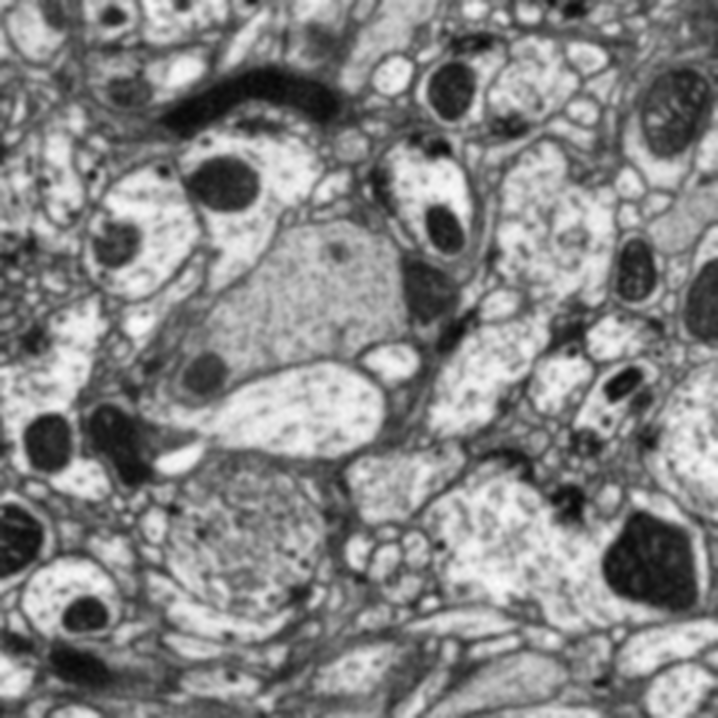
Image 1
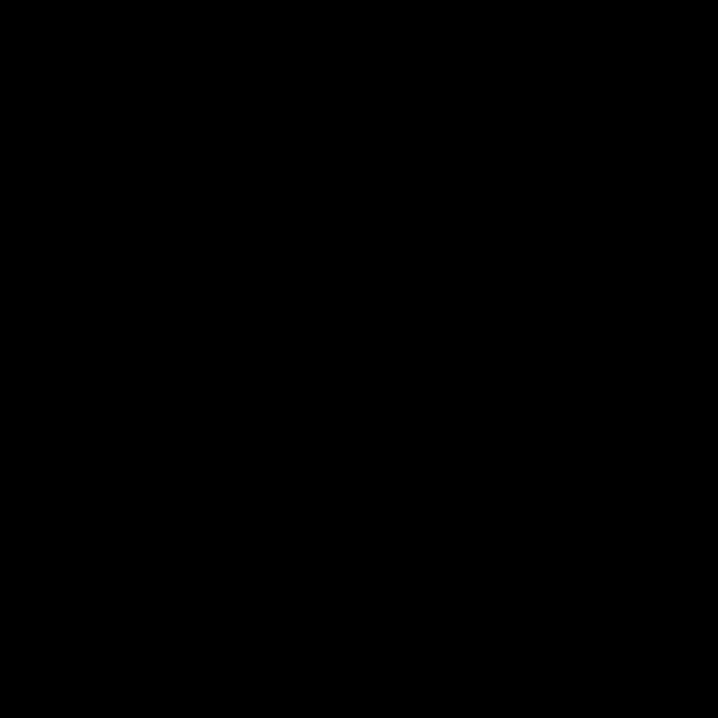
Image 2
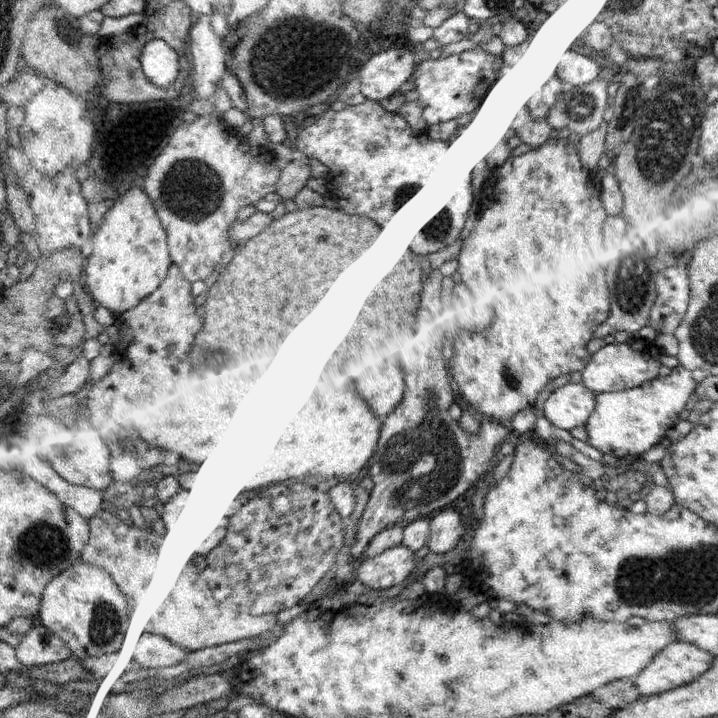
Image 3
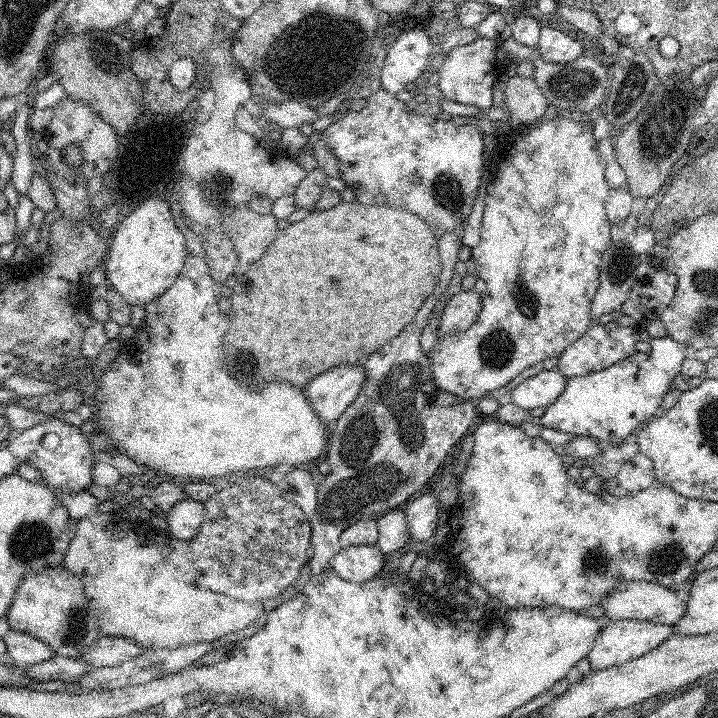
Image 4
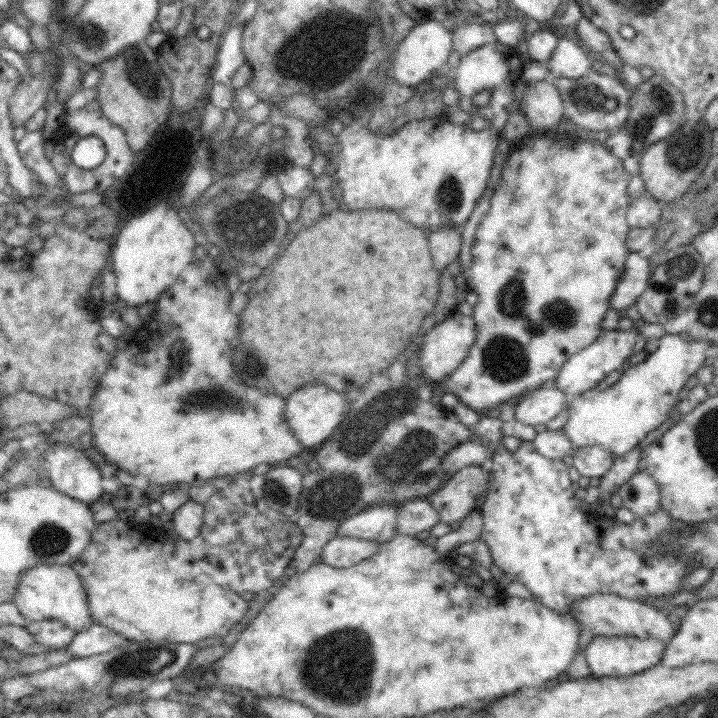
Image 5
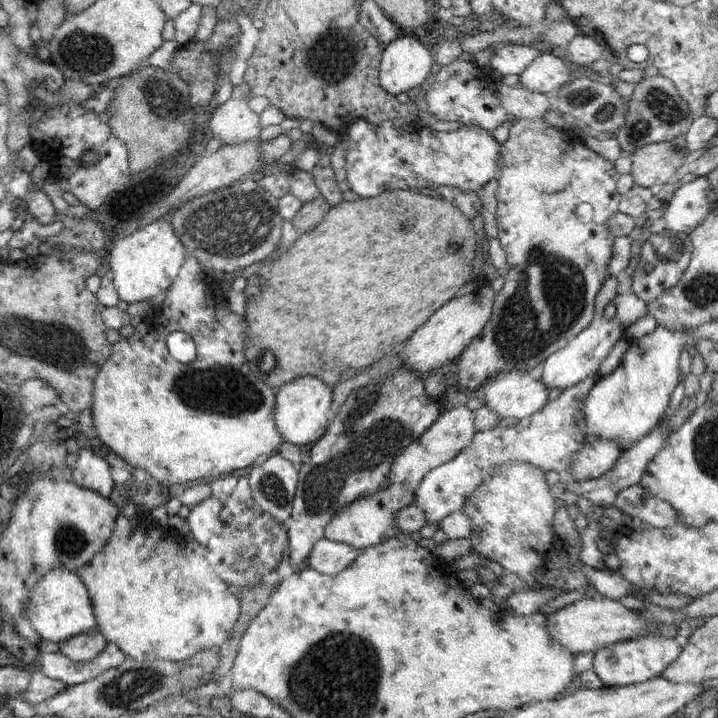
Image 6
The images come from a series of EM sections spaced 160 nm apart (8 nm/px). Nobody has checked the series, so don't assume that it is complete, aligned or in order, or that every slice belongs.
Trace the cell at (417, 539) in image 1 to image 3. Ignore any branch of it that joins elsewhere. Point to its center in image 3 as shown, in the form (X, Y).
(446, 529)

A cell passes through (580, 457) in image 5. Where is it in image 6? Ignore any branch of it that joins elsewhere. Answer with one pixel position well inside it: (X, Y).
(599, 456)

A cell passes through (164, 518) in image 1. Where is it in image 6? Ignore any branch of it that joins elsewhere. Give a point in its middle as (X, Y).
(204, 520)

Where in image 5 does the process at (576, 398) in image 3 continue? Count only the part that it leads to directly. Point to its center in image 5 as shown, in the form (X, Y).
(537, 407)

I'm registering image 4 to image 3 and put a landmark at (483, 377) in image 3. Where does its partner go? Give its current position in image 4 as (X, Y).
(462, 363)

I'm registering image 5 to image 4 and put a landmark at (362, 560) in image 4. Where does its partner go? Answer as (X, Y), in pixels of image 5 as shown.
(364, 548)

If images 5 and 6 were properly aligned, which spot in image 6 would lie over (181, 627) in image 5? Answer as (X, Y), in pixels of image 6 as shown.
(185, 640)

